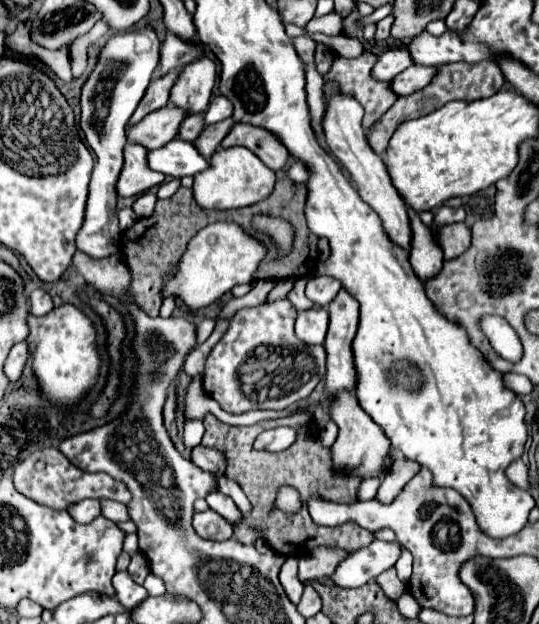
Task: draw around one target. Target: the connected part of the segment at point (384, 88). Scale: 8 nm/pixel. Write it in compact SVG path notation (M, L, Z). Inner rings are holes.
M364 52L360 58L346 60L336 58L332 70L324 76L324 80L336 80L342 86L344 94L354 96L364 106L362 126L368 130L398 98L390 92L390 82L378 82L372 78L370 68L374 66L376 56Z

